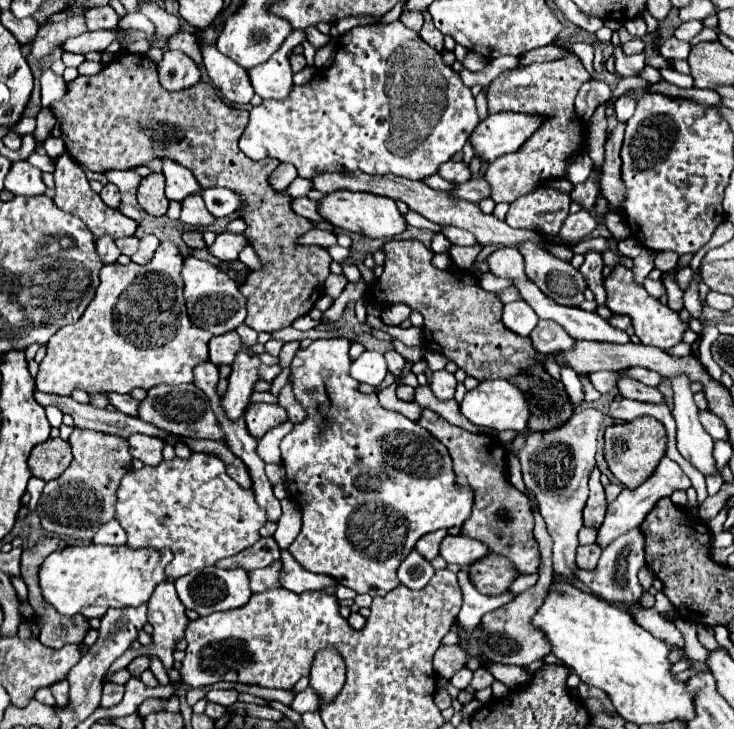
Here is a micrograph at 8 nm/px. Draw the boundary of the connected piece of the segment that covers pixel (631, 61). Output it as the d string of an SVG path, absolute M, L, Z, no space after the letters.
M617 45L613 55L615 55L615 69L621 77L635 75L645 67L645 57L643 55L625 55L623 45Z

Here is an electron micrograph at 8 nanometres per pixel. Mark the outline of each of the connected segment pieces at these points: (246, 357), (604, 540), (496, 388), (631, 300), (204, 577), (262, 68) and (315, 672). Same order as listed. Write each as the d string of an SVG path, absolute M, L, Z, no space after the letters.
M239 325L237 333L243 341L243 349L239 351L239 355L231 365L233 371L229 377L229 389L221 401L223 409L227 411L227 417L233 421L241 417L241 413L245 411L249 403L249 395L253 393L253 385L259 379L257 367L261 365L257 355L251 351L251 347L257 343L257 333L247 325Z
M663 457L661 463L657 465L655 473L639 487L635 489L623 489L623 493L617 497L617 501L613 501L609 507L607 507L607 515L605 515L605 521L603 525L599 527L599 533L597 533L597 545L601 549L605 549L611 541L615 541L615 537L621 537L623 533L639 527L645 519L645 515L649 513L649 509L661 499L661 497L669 497L673 491L677 489L689 489L691 487L691 481L689 477L681 471L681 467L671 461L669 457Z
M495 379L495 381L481 381L475 389L465 393L465 399L461 401L461 413L479 427L491 427L497 431L513 429L513 431L525 431L527 419L529 419L529 405L523 397L523 393L511 385L509 381Z
M617 267L615 271L611 271L611 275L605 279L605 289L607 289L607 307L613 313L623 313L623 315L629 315L633 319L635 335L641 339L641 343L655 345L661 349L671 349L683 341L683 333L689 329L689 323L681 321L677 311L661 305L643 287L635 285L631 269Z
M205 567L187 573L185 577L179 577L175 581L177 595L181 603L187 609L197 611L199 615L209 615L215 611L227 611L227 609L237 609L245 605L251 597L249 581L247 581L247 571L245 569L217 569L217 567Z
M291 31L291 35L279 47L279 53L271 55L271 61L247 71L253 89L261 99L283 101L289 97L293 89L293 69L289 65L289 53L303 39L305 39L303 31Z
M333 649L319 651L315 655L309 677L311 677L309 685L319 695L321 707L333 703L345 685L345 663L341 655Z

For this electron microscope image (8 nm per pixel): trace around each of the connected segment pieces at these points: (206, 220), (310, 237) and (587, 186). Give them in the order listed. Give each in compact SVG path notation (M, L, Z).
M199 193L195 197L187 197L187 201L183 201L183 211L181 211L179 219L187 225L205 225L205 227L215 221L215 217L207 211L205 201Z
M315 228L297 239L299 245L333 246L337 242L337 235L332 231Z
M587 179L585 183L581 183L581 185L575 185L575 187L573 187L573 191L571 191L571 199L573 199L575 203L579 203L579 205L583 207L583 211L589 211L589 209L595 205L597 191L599 191L597 181Z

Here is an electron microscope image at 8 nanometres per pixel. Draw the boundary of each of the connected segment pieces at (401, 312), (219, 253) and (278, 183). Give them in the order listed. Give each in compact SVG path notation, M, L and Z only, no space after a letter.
M395 303L381 313L381 319L385 325L399 325L405 319L409 319L409 313L411 313L411 307L407 303Z
M219 233L215 243L211 247L207 247L207 251L221 259L221 261L233 261L237 259L239 251L247 245L245 235L233 235L233 233Z
M281 163L281 165L277 167L277 171L273 173L271 183L273 183L273 187L275 187L275 189L287 189L287 187L289 187L289 183L291 183L295 177L297 177L297 169L295 169L293 165Z

